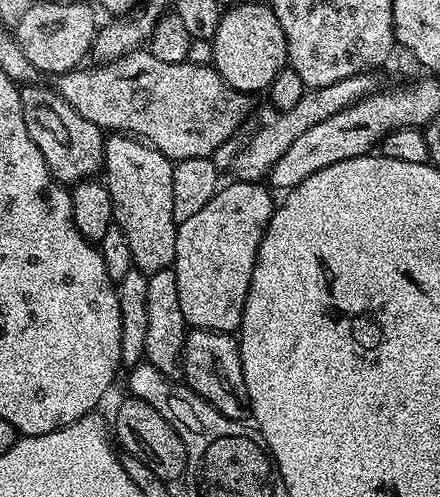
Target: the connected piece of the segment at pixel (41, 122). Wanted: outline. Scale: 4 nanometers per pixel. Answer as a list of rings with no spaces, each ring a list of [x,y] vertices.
[[[28,83],[20,89],[20,102],[22,103],[22,115],[26,123],[26,131],[30,131],[30,139],[34,139],[34,147],[42,151],[42,159],[46,159],[46,167],[57,181],[61,183],[75,183],[95,178],[104,168],[104,143],[105,134],[90,119],[82,119],[66,99],[56,92],[55,88],[48,89],[41,83]]]

